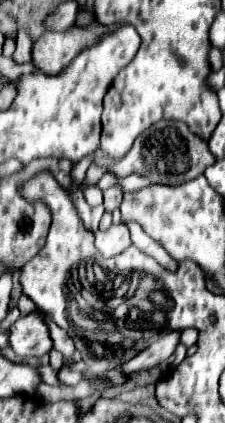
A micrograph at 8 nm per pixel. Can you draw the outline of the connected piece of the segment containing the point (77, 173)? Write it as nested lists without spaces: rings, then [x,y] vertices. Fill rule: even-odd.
[[[86,156],[82,162],[76,162],[76,164],[74,164],[74,168],[72,168],[72,180],[74,180],[74,182],[78,182],[78,184],[84,182],[84,176],[86,176],[88,166],[92,164],[92,158],[94,158],[94,156],[90,156],[90,158]]]

